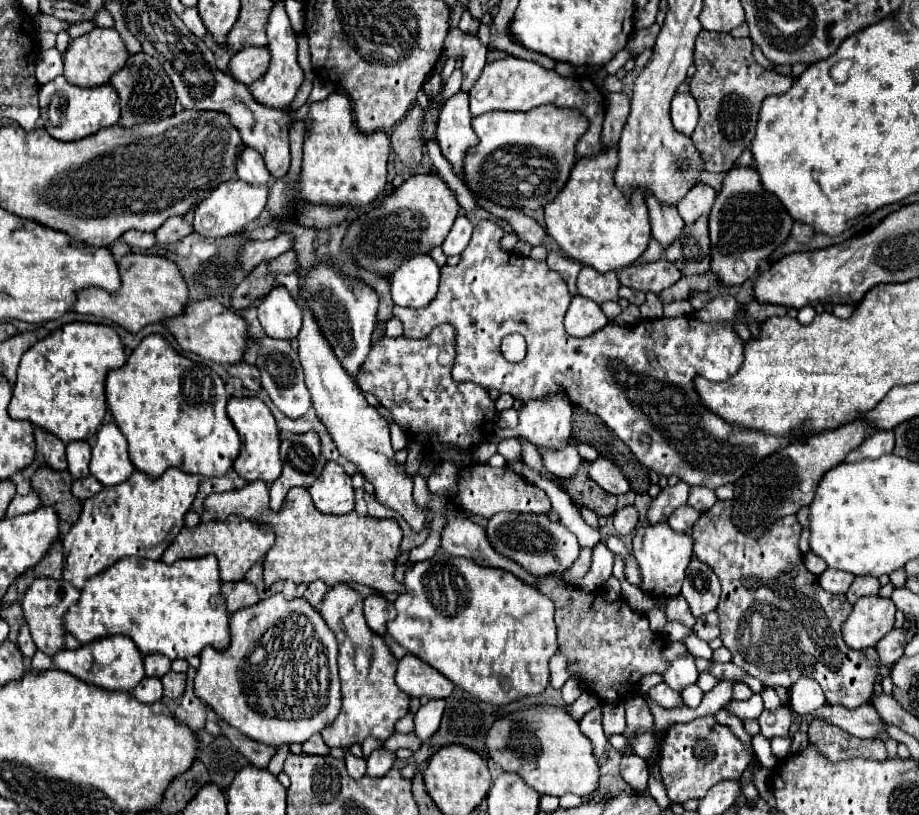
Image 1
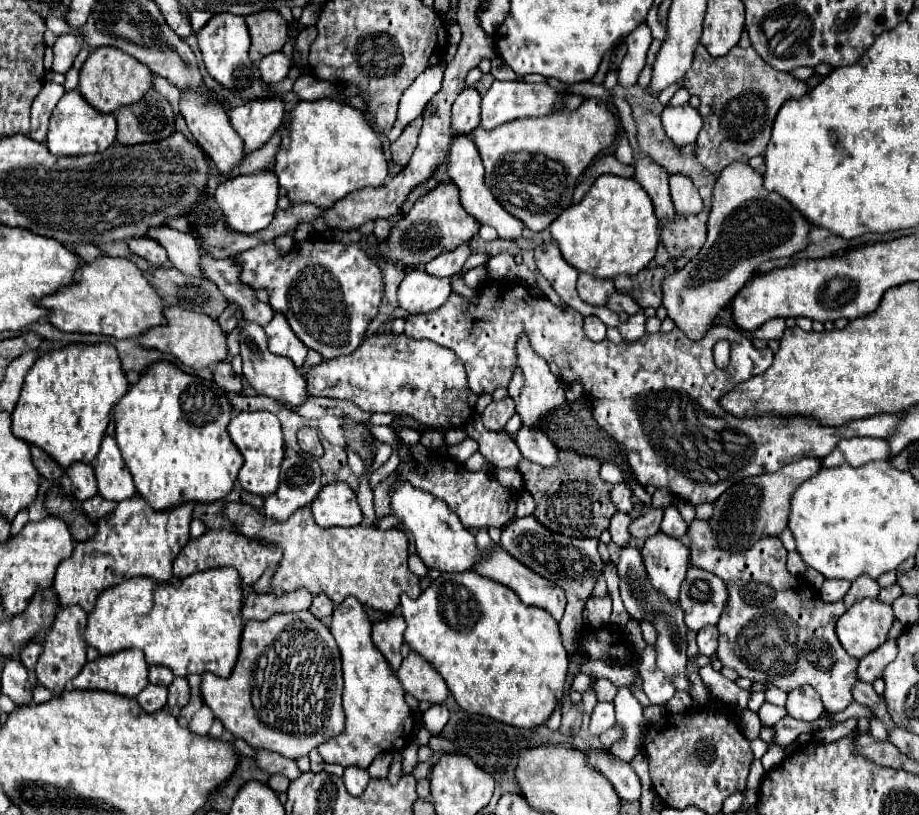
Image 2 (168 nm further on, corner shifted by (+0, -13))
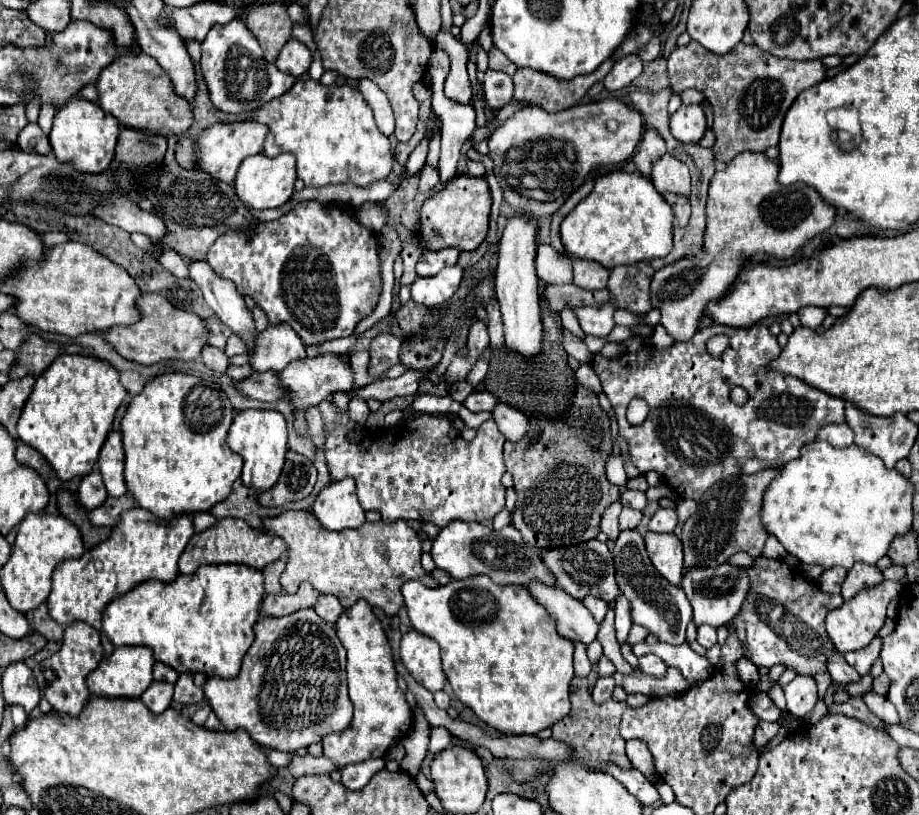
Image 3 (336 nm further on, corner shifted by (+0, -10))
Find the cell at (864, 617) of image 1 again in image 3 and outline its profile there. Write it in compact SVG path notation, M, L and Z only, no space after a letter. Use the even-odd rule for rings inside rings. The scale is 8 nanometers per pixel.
M884 579L880 585L876 585L876 587L868 589L868 591L860 591L856 597L844 601L842 607L830 611L828 617L826 617L826 631L828 631L828 637L832 639L834 647L840 653L856 651L856 649L866 647L876 637L876 633L880 631L880 627L884 625L886 605L892 599L898 599L900 597L900 591L902 591L902 585L898 581Z

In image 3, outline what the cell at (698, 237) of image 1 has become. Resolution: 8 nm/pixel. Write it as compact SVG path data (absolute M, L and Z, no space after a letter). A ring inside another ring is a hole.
M664 195L664 199L670 203L676 223L678 225L686 225L690 219L690 201L684 195Z

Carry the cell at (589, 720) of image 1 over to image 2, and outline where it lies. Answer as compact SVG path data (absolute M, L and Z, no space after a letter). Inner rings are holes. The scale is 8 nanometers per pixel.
M598 702L592 718L590 718L590 734L600 736L608 728L614 726L614 704L612 702Z

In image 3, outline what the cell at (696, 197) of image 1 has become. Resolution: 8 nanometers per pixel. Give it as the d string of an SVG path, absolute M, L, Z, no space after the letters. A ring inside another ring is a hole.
M664 153L656 163L652 163L652 185L656 187L658 193L680 193L680 195L690 195L690 171L688 167Z

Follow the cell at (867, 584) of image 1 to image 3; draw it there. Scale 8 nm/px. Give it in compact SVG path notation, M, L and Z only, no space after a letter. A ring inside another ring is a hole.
M856 563L852 571L848 571L844 583L842 583L842 597L852 599L858 591L880 585L882 583L882 571L876 565L866 565L866 563Z

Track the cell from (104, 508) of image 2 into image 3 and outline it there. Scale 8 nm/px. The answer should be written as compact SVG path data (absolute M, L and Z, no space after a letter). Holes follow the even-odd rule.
M124 495L124 497L108 497L104 501L102 507L90 511L90 521L94 525L102 525L102 527L116 527L120 523L120 515L128 509L132 509L132 505L136 505L134 497L130 495Z

